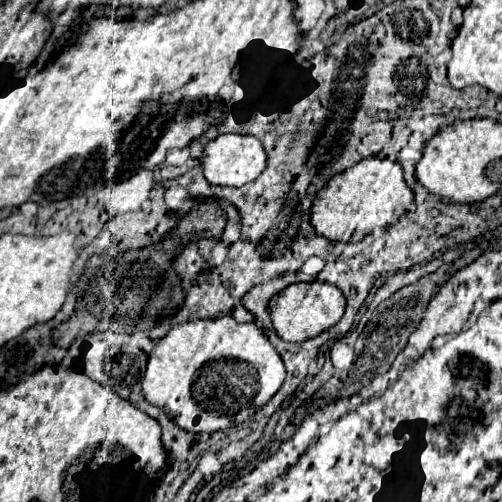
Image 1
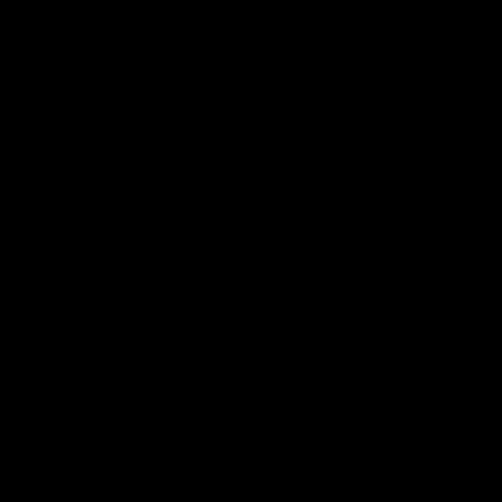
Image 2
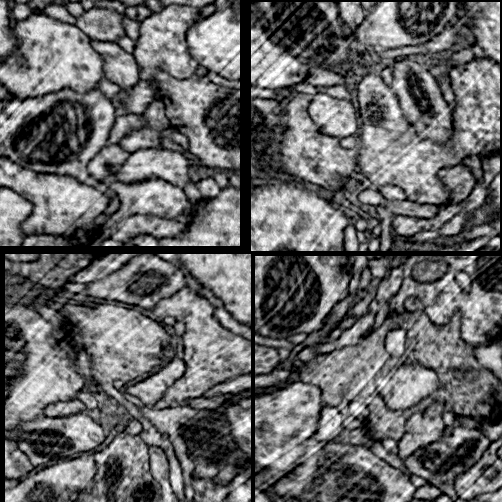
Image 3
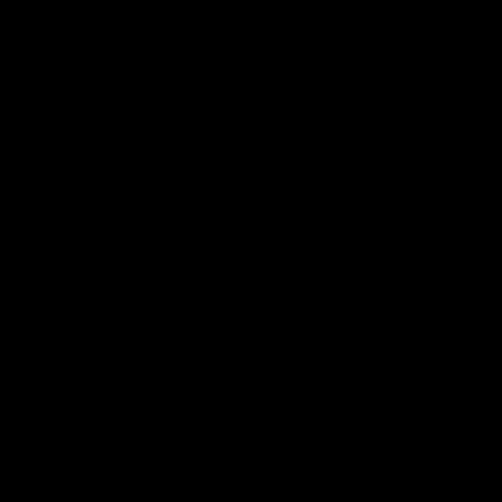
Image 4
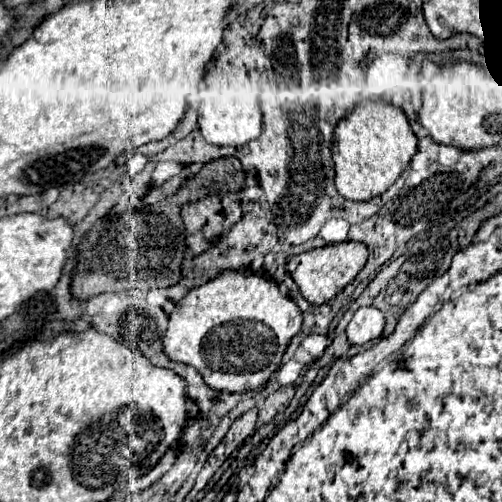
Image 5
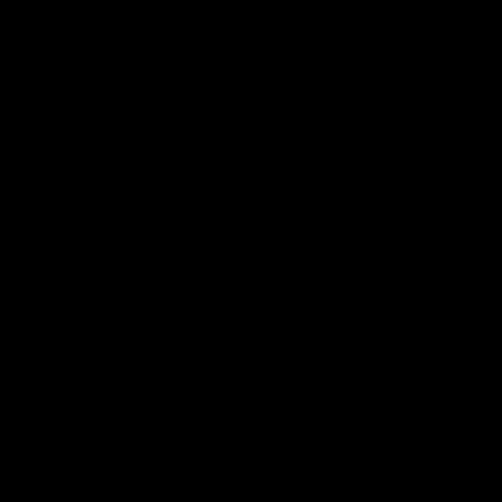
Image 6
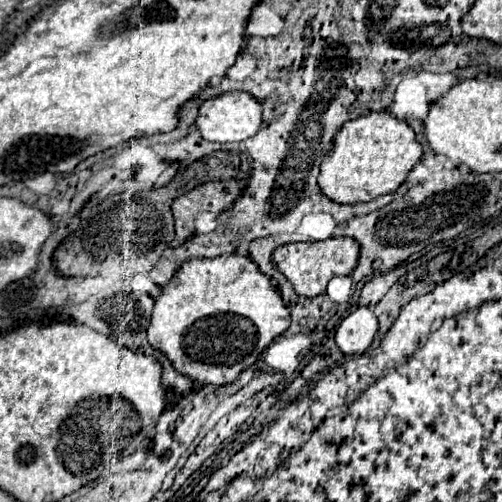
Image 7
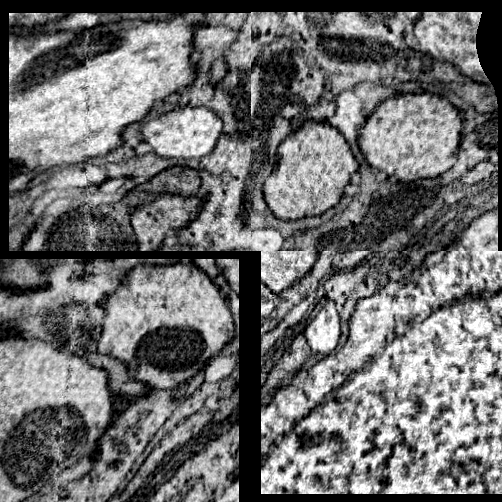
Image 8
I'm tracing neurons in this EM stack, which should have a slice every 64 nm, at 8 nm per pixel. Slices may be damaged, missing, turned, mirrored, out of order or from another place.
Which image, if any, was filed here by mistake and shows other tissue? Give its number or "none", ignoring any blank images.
3

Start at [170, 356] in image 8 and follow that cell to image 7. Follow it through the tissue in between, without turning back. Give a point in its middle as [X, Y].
[213, 320]

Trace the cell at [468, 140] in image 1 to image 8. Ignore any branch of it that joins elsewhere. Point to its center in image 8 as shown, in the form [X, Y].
[416, 136]

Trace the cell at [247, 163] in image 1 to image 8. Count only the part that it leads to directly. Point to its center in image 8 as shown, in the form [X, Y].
[187, 133]

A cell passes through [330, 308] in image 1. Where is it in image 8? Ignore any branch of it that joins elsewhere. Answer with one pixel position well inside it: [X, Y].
[276, 264]

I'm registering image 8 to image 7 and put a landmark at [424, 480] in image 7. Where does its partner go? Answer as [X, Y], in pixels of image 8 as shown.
[401, 466]

